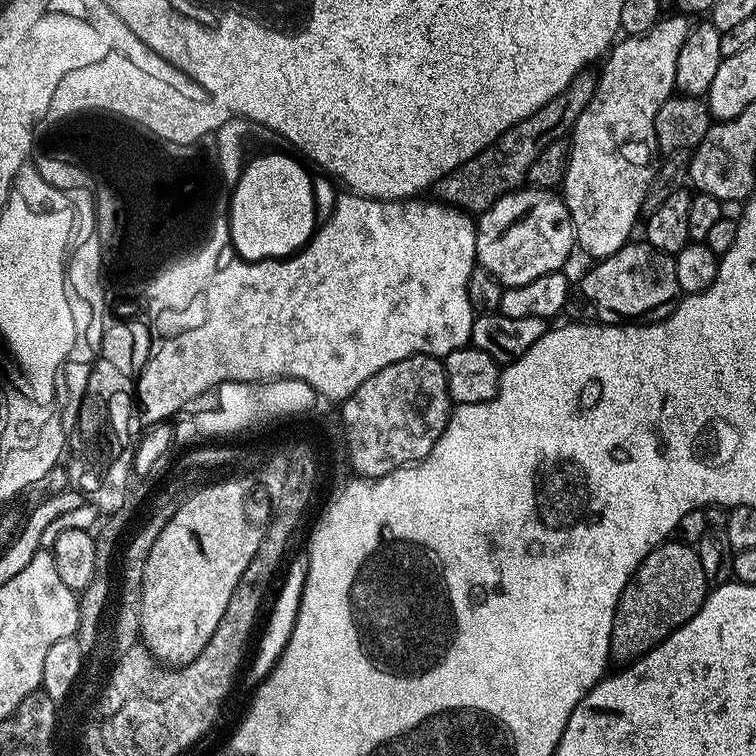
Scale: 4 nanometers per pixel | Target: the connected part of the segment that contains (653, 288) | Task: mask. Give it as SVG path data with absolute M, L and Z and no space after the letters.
M647 242L623 244L614 254L597 259L580 280L580 292L604 322L628 322L633 318L656 318L675 309L682 293L674 259Z

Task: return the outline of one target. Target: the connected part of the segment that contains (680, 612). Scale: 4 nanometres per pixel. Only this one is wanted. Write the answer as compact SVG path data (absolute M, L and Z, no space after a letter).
M683 542L658 545L641 562L632 580L620 596L612 627L611 655L620 662L631 662L660 644L675 628L680 628L697 612L708 597L710 585L702 574L695 547Z

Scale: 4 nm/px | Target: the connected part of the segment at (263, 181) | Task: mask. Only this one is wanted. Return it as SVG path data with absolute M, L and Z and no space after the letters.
M266 154L262 158L262 164L260 166L260 181L257 182L256 188L245 188L245 186L238 186L235 193L234 200L234 214L236 214L236 204L240 204L240 215L244 220L244 227L242 229L242 235L244 238L244 248L247 255L250 256L293 256L296 255L301 249L305 248L312 240L313 220L314 220L314 192L312 190L312 184L307 172L292 158L284 154Z

